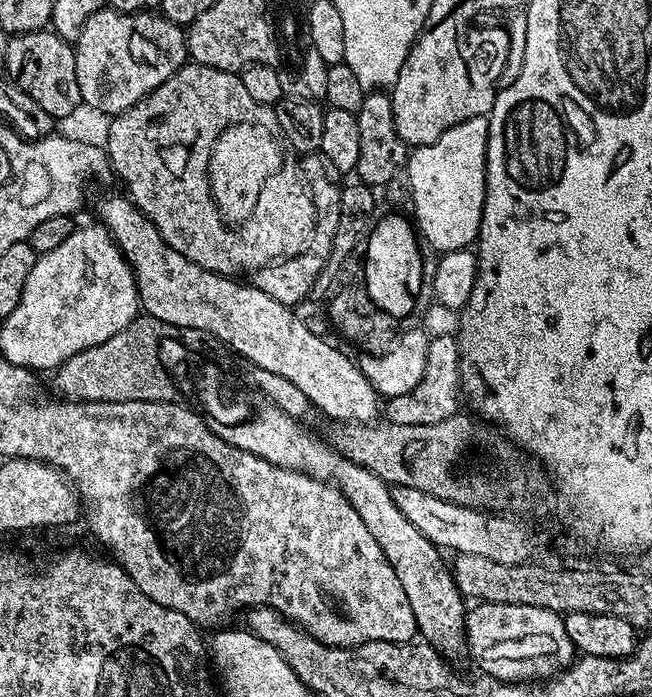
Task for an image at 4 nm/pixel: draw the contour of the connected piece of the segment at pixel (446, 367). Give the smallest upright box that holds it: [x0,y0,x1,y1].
[386,335,462,426]

